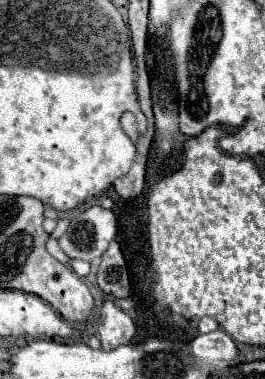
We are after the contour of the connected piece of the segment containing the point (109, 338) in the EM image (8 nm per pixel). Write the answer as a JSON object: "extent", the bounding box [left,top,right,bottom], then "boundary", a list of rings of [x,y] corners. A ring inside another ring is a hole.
{"extent":[97,301,135,351],"boundary":[[[105,301],[101,309],[101,317],[97,321],[97,333],[105,351],[111,351],[119,345],[125,345],[135,335],[133,319],[121,311],[113,301]]]}

